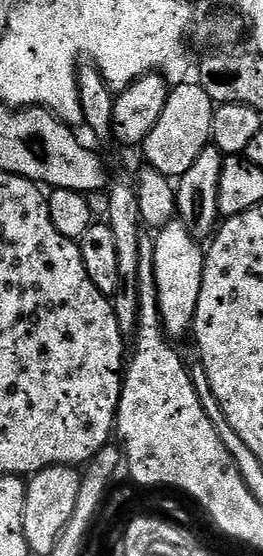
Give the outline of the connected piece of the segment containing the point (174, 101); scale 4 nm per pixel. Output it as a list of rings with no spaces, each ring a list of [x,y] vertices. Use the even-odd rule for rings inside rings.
[[[197,83],[175,85],[168,95],[168,103],[164,103],[164,112],[156,127],[144,142],[146,149],[145,164],[162,173],[168,178],[177,179],[191,169],[192,163],[200,159],[200,151],[211,144],[212,119],[216,106],[214,100],[204,91],[204,87]]]

